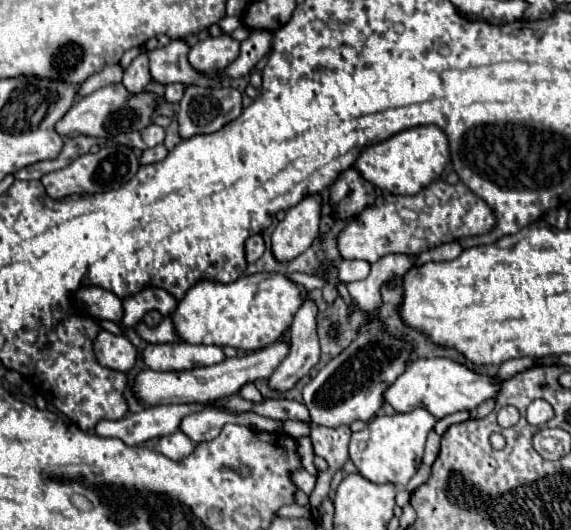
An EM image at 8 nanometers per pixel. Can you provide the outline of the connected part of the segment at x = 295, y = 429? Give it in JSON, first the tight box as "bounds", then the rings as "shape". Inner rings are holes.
{"bounds":[283,420,311,438],"shape":[[[291,420],[289,422],[283,422],[283,428],[293,438],[297,438],[297,436],[309,436],[309,432],[311,432],[311,428],[307,424],[295,424]]]}

